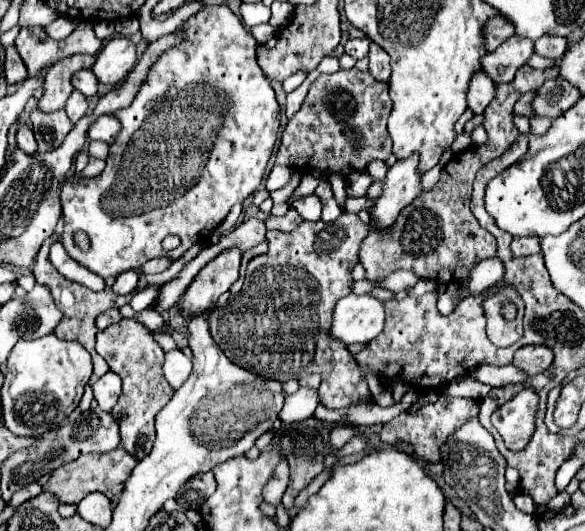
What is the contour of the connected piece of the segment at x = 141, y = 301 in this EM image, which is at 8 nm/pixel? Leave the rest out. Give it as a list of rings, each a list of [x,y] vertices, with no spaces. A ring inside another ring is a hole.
[[[146,286],[146,288],[138,290],[138,292],[134,294],[134,298],[132,298],[130,306],[132,306],[134,310],[144,310],[144,308],[148,308],[148,306],[150,306],[150,304],[156,300],[158,292],[160,292],[160,286],[156,286],[156,288]]]

